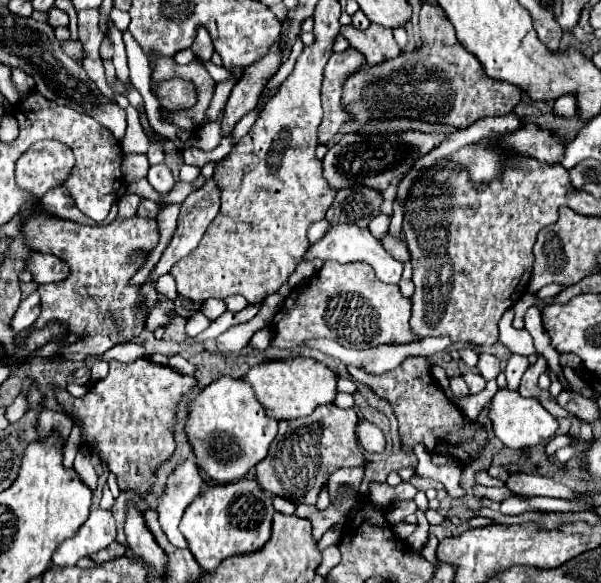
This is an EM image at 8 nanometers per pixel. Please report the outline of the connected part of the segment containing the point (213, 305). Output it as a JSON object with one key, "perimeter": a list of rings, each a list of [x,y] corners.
{"perimeter":[[[208,299],[208,301],[202,305],[202,313],[204,313],[210,321],[216,321],[222,313],[226,313],[226,305],[224,305],[224,301],[220,301],[220,299]]]}

